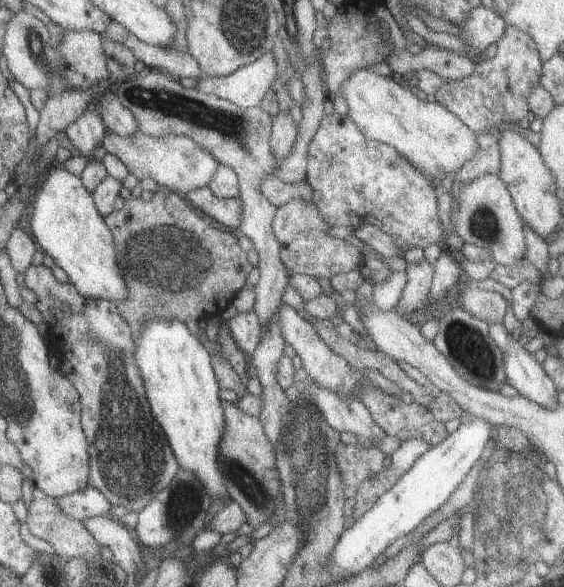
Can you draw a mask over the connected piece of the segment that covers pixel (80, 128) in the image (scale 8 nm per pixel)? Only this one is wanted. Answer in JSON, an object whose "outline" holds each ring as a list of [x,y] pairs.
{"outline":[[[87,111],[77,117],[77,121],[73,121],[67,129],[65,135],[71,141],[71,145],[81,153],[81,157],[91,159],[91,151],[95,145],[101,143],[103,135],[107,133],[107,127],[103,125],[103,119],[99,117],[97,111]]]}

